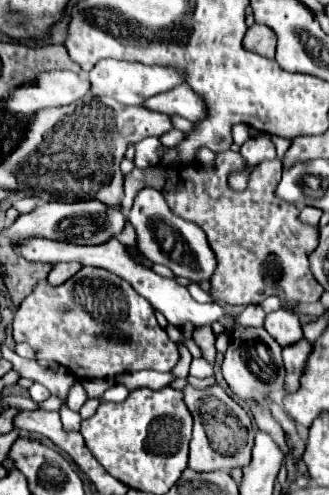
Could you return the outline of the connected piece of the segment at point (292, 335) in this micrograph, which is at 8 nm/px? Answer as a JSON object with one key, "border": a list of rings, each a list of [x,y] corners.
{"border":[[[277,310],[277,312],[267,314],[263,328],[279,342],[279,346],[295,344],[295,340],[303,338],[299,318],[291,312],[285,312],[285,310]]]}

